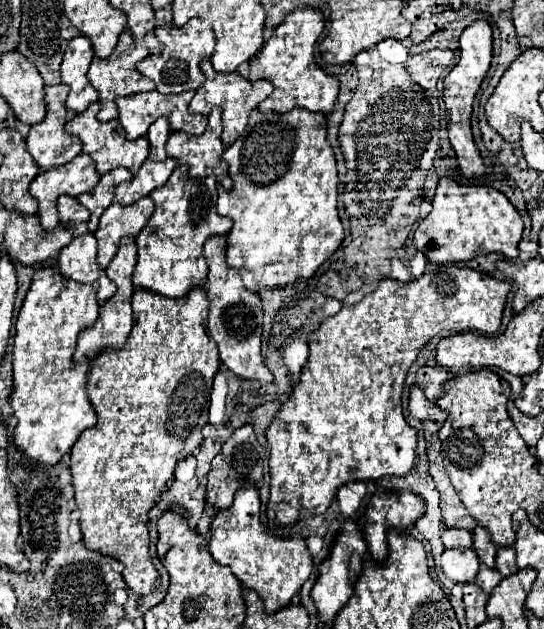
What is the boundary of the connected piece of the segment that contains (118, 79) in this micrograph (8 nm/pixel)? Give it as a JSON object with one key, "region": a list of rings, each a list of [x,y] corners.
{"region":[[[125,29],[119,35],[119,41],[117,41],[117,47],[113,49],[113,55],[109,55],[107,59],[97,59],[97,57],[93,59],[93,63],[89,67],[89,73],[87,73],[87,79],[93,85],[93,89],[99,93],[99,103],[101,103],[99,121],[101,123],[117,119],[117,113],[119,113],[117,111],[117,99],[119,97],[125,97],[125,95],[131,95],[131,93],[141,93],[141,91],[153,91],[155,89],[155,85],[135,69],[135,65],[141,59],[145,59],[147,55],[149,55],[147,49],[133,45],[131,33]]]}

